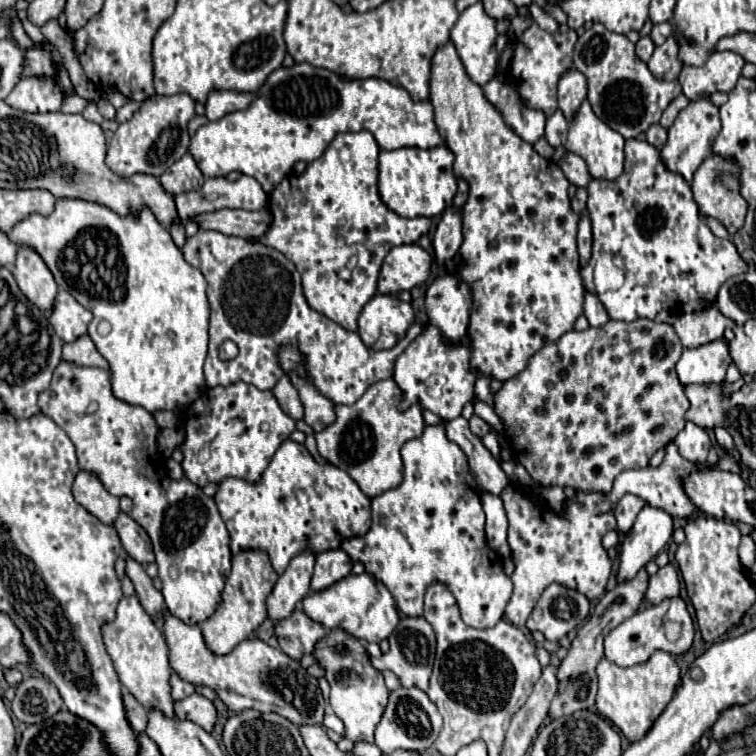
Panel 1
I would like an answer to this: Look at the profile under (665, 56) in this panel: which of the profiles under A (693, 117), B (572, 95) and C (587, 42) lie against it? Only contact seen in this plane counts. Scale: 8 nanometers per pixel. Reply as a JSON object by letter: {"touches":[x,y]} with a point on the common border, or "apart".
{"A":"apart","B":"apart","C":{"touches":[657,77]}}

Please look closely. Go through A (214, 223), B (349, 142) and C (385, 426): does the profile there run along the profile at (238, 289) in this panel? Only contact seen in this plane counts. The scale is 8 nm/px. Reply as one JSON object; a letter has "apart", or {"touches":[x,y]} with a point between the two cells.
{"A":{"touches":[223,233]},"B":{"touches":[301,285]},"C":{"touches":[364,391]}}

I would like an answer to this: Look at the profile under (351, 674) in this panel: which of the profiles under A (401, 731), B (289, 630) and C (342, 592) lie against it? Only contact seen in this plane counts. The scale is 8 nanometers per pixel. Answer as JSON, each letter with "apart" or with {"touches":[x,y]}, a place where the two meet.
{"A":{"touches":[381,717]},"B":{"touches":[319,641]},"C":{"touches":[346,633]}}

